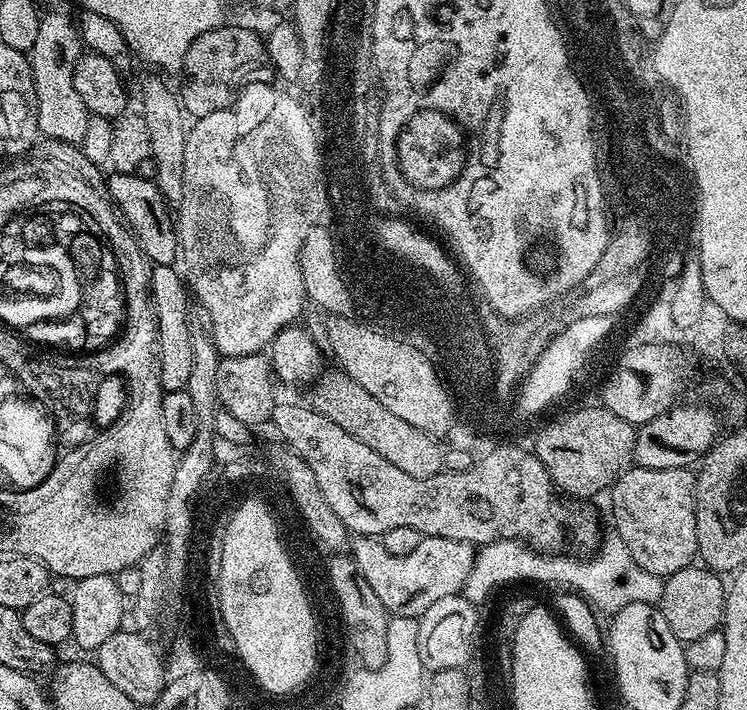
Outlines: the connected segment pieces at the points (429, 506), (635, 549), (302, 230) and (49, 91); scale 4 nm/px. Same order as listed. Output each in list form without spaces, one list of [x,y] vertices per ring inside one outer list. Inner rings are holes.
[[[277,403],[276,409],[272,411],[270,421],[271,427],[276,427],[276,432],[281,436],[283,443],[291,448],[293,452],[298,453],[306,462],[306,466],[310,466],[310,470],[314,470],[314,478],[318,482],[318,490],[322,490],[322,498],[326,498],[326,502],[330,502],[330,510],[334,510],[334,514],[338,514],[338,518],[342,518],[342,522],[347,526],[349,533],[358,536],[375,536],[382,538],[386,534],[386,530],[395,530],[398,526],[410,526],[410,530],[418,530],[421,536],[437,536],[438,538],[454,538],[458,542],[466,542],[473,546],[483,546],[492,544],[496,540],[519,540],[528,542],[531,536],[541,536],[544,540],[553,540],[554,543],[564,543],[569,553],[584,554],[589,550],[595,549],[598,544],[598,537],[601,535],[600,528],[596,525],[596,516],[588,508],[583,508],[583,503],[566,502],[570,504],[559,504],[556,501],[558,497],[557,489],[549,479],[544,479],[544,472],[540,470],[540,464],[532,457],[525,456],[524,452],[516,451],[513,448],[506,448],[503,451],[492,453],[492,456],[484,460],[479,468],[474,468],[472,472],[467,472],[463,476],[439,476],[439,479],[428,480],[427,483],[416,483],[410,475],[404,471],[398,470],[398,466],[390,466],[390,462],[386,462],[386,458],[382,458],[382,454],[374,454],[374,450],[370,450],[370,446],[366,446],[366,442],[358,442],[358,438],[354,438],[350,434],[346,434],[346,430],[342,430],[342,426],[334,426],[334,422],[330,422],[330,418],[326,418],[322,414],[318,414],[311,406],[304,408],[300,404],[284,404]]]
[[[691,467],[654,470],[629,468],[616,477],[610,489],[615,535],[622,538],[630,558],[642,570],[661,578],[693,567],[697,559],[696,478]]]
[[[248,82],[239,89],[238,95],[233,99],[228,107],[222,110],[214,110],[210,114],[199,117],[195,121],[196,125],[191,125],[188,128],[188,137],[186,138],[186,162],[182,162],[182,198],[178,205],[178,248],[182,253],[182,264],[184,260],[184,268],[182,267],[183,275],[186,277],[186,283],[193,293],[200,295],[203,311],[208,314],[208,327],[212,333],[212,340],[216,343],[216,348],[220,351],[221,357],[225,356],[245,356],[246,354],[254,354],[255,352],[264,352],[272,343],[272,339],[286,327],[295,325],[297,323],[296,315],[304,308],[306,303],[305,288],[303,282],[302,266],[299,262],[299,254],[303,250],[304,243],[307,236],[310,234],[312,228],[317,227],[321,223],[322,212],[322,189],[320,189],[320,166],[316,164],[316,143],[313,143],[312,132],[308,133],[308,123],[304,120],[304,114],[297,108],[298,103],[294,102],[291,94],[286,92],[283,87],[275,88],[272,84],[252,84],[256,82]]]
[[[45,11],[40,18],[38,38],[34,38],[30,53],[38,114],[36,126],[41,137],[78,145],[84,143],[90,113],[78,90],[74,90],[74,70],[81,55],[82,41],[74,16],[68,12]]]

